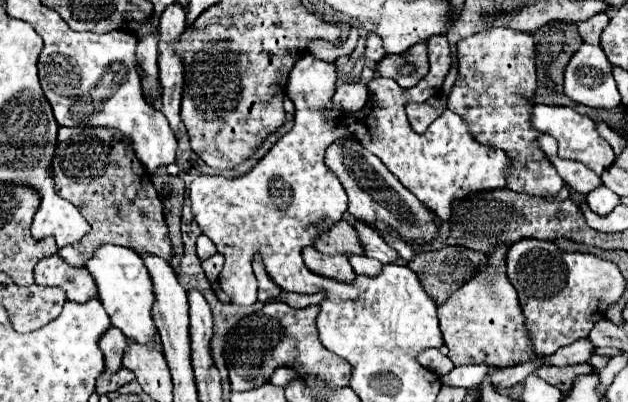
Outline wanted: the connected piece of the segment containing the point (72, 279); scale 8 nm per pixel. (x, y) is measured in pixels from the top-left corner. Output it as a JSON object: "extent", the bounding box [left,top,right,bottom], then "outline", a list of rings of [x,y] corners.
{"extent":[36,255,98,303],"outline":[[[58,255],[42,259],[36,265],[36,283],[60,287],[66,291],[66,297],[76,303],[84,303],[86,299],[98,297],[90,273],[84,267],[72,267],[64,263]]]}

